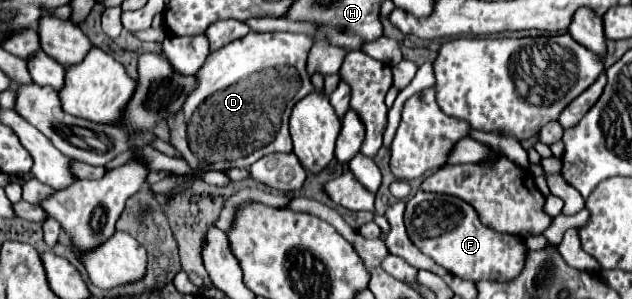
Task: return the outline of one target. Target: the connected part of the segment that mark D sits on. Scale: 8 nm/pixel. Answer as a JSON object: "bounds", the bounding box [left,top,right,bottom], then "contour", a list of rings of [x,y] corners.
{"bounds":[167,32,315,170],"contour":[[[249,32],[245,38],[239,38],[237,42],[231,42],[227,46],[223,46],[221,50],[217,52],[211,52],[209,58],[205,60],[205,66],[201,66],[201,70],[197,70],[195,74],[195,88],[193,92],[189,94],[189,98],[185,100],[183,108],[179,110],[179,114],[169,114],[167,118],[167,126],[169,126],[169,132],[171,132],[171,146],[185,158],[185,162],[189,164],[187,160],[187,148],[191,150],[191,154],[195,156],[197,160],[197,170],[231,170],[231,168],[249,168],[255,160],[259,160],[261,156],[265,154],[273,154],[273,152],[291,152],[291,136],[289,136],[289,114],[293,110],[293,106],[309,96],[311,92],[315,92],[311,80],[309,80],[309,74],[305,70],[305,60],[307,60],[307,54],[311,50],[313,42],[309,36],[305,34],[291,34],[291,32]]]}

